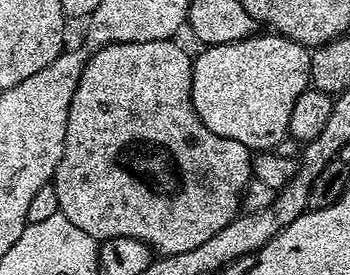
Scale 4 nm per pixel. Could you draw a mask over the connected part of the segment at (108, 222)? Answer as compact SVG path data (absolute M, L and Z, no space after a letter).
M175 40L151 41L150 43L112 43L103 49L95 50L84 64L82 75L78 79L78 87L74 91L74 99L70 103L68 122L66 123L66 139L62 159L56 168L54 184L58 195L58 207L74 227L86 231L86 235L103 239L106 237L129 237L146 243L157 254L169 257L182 255L182 251L194 251L194 247L202 247L206 239L214 239L222 227L226 227L241 212L244 188L253 180L253 150L248 149L238 139L226 139L222 135L214 135L202 119L198 119L198 111L194 111L192 98L192 62L193 54L187 53Z

